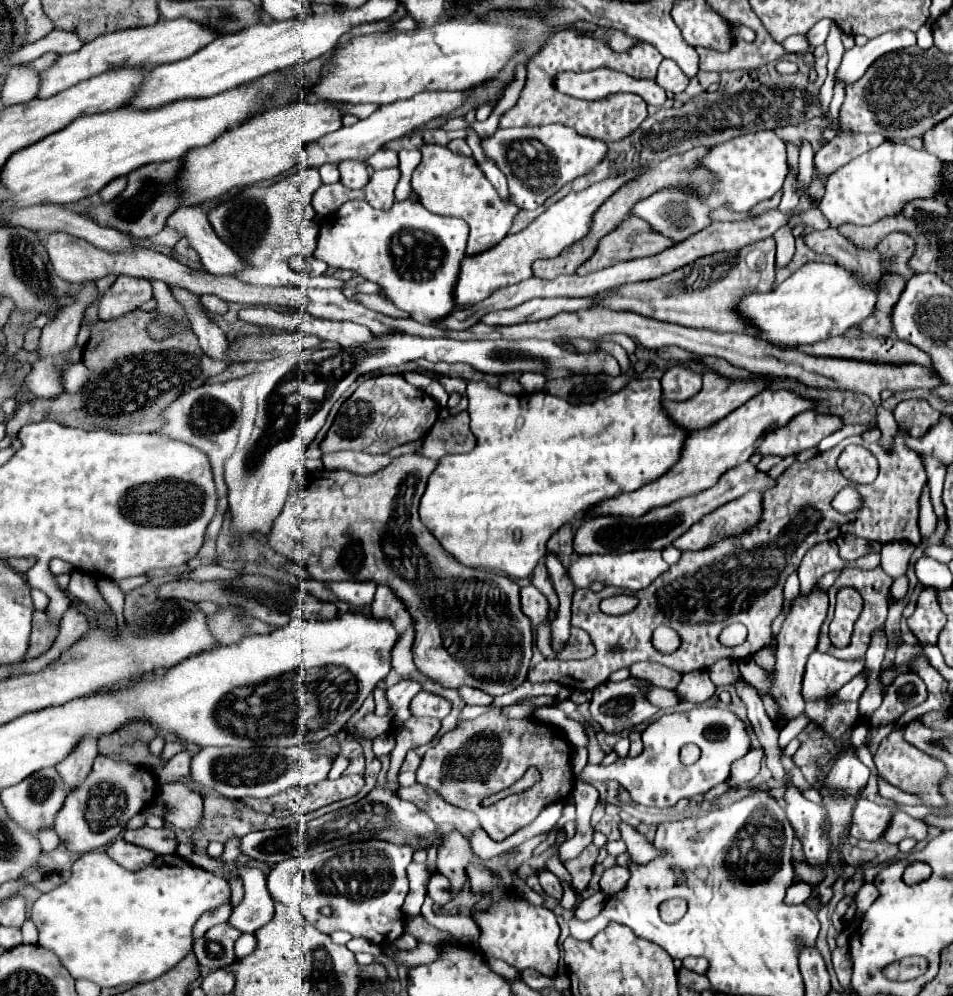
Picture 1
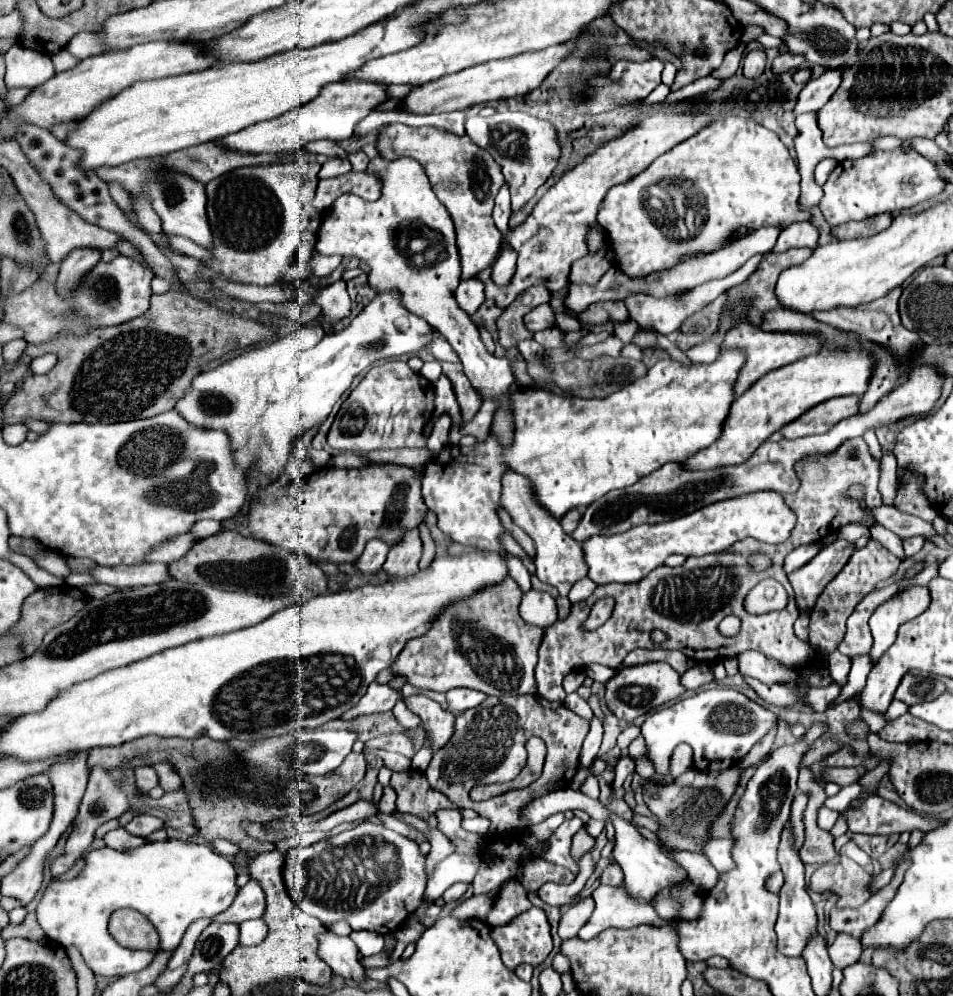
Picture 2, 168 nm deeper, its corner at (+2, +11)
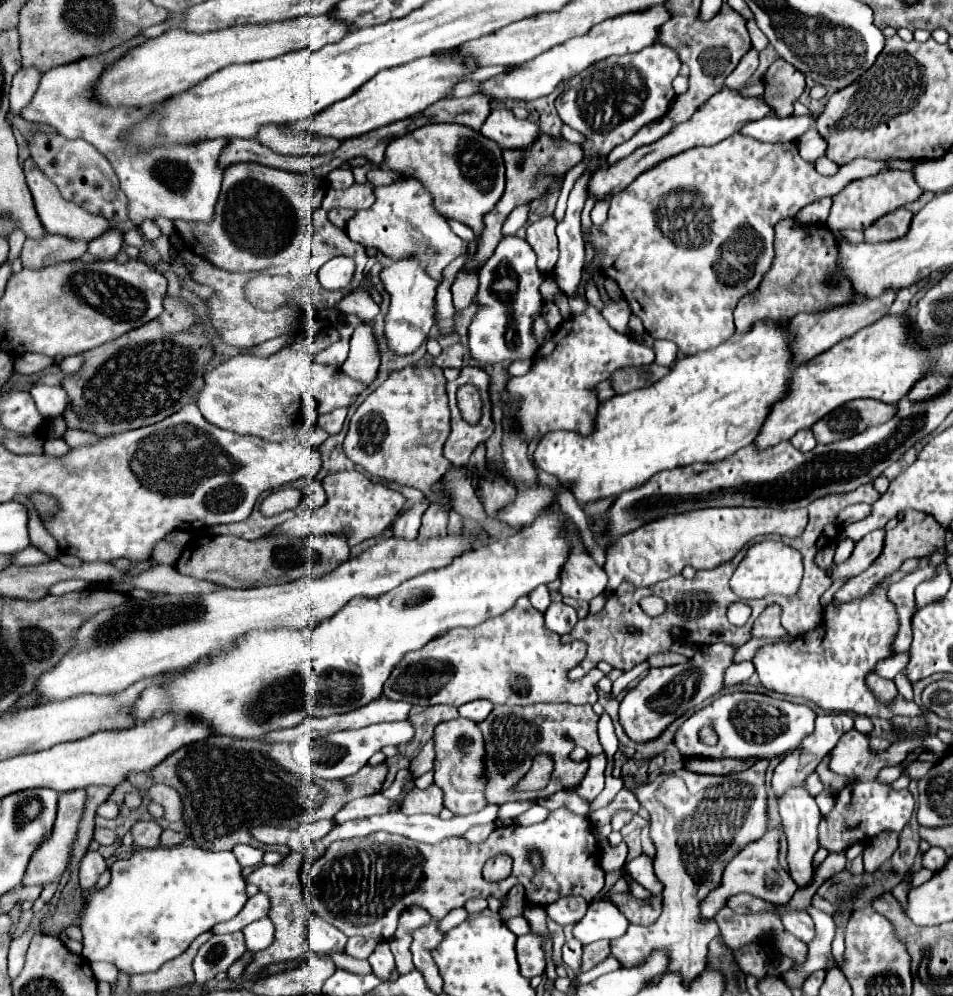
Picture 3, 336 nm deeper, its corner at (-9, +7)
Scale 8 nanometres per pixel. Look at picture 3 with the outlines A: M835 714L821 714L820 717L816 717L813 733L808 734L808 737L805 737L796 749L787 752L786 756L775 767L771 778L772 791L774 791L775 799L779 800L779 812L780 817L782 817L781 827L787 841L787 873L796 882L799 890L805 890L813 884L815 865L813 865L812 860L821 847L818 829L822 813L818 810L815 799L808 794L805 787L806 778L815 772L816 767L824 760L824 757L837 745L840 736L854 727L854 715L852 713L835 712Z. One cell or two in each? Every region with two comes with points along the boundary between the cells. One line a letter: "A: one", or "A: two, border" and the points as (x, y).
A: two, border (804, 785), (793, 785), (778, 799)

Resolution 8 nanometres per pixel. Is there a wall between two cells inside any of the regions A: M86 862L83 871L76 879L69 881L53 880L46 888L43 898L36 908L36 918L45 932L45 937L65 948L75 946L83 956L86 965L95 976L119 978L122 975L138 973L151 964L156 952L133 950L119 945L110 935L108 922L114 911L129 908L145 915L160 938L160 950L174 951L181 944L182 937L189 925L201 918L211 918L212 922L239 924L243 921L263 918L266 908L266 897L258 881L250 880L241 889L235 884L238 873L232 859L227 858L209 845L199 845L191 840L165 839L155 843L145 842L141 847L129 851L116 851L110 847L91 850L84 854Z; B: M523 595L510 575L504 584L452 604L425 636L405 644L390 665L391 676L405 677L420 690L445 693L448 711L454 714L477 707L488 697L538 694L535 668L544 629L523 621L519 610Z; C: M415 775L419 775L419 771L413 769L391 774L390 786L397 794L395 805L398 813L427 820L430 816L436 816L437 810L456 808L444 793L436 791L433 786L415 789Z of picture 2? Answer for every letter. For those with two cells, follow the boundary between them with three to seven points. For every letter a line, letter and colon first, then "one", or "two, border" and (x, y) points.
A: two, border (239, 888), (232, 902), (223, 911), (211, 918)
B: two, border (446, 694), (451, 688), (466, 687), (480, 690), (488, 696)
C: one

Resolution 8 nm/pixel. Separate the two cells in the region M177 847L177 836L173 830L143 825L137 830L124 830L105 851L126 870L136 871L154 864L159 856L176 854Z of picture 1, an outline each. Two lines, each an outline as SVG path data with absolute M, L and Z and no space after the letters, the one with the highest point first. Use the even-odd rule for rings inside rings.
M143 825L143 827L137 828L137 830L124 830L121 836L130 844L147 848L147 850L155 852L158 856L176 854L178 847L175 832L167 827L155 829Z
M122 836L110 843L105 851L115 862L131 871L146 868L159 860L159 856L155 852L130 844Z

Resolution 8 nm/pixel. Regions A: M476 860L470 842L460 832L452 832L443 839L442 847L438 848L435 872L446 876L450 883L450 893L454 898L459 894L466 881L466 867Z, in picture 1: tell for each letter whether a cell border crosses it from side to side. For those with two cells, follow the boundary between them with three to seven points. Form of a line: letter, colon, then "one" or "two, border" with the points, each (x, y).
A: one

